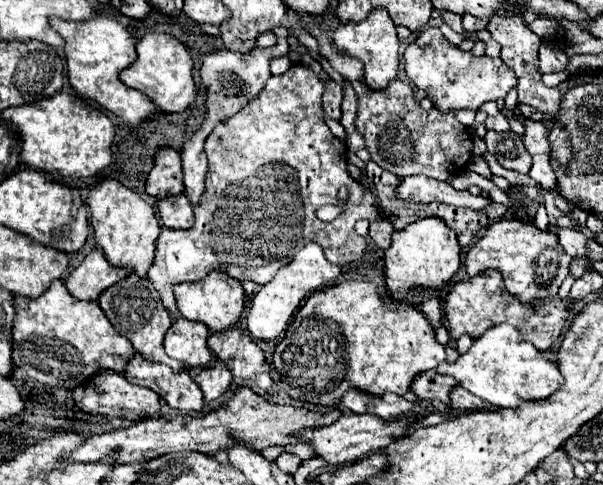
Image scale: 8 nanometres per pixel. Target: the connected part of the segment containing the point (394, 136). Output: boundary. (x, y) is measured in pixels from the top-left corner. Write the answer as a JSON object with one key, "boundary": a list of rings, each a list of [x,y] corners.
{"boundary":[[[312,20],[304,28],[312,36],[316,36],[320,56],[326,58],[336,72],[350,80],[358,96],[358,116],[354,126],[364,136],[366,148],[370,150],[370,156],[378,166],[396,174],[398,178],[424,174],[436,180],[448,180],[452,174],[468,166],[472,156],[472,136],[470,130],[454,118],[454,114],[440,114],[434,108],[430,112],[424,112],[420,104],[414,102],[412,86],[406,86],[402,80],[392,82],[392,92],[368,88],[368,84],[358,78],[358,60],[352,56],[344,56],[328,40],[318,20]]]}

